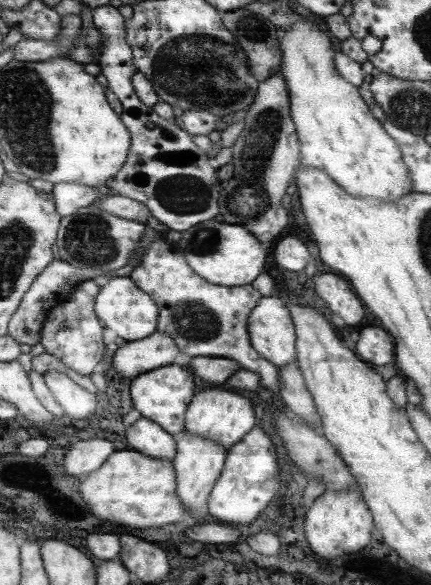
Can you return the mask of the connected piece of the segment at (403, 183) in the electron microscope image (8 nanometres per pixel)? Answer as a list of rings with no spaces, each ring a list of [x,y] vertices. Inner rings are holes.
[[[305,17],[303,21],[291,25],[288,32],[282,32],[279,46],[281,51],[280,73],[284,75],[285,82],[287,83],[289,102],[291,103],[291,117],[293,122],[296,123],[297,135],[300,136],[301,140],[301,164],[316,167],[317,170],[323,170],[333,182],[337,183],[337,186],[341,186],[348,194],[356,195],[359,198],[380,200],[381,202],[395,202],[412,192],[412,179],[409,178],[408,167],[404,165],[400,147],[398,147],[396,141],[388,135],[388,132],[384,130],[381,122],[372,114],[371,109],[364,99],[360,97],[360,93],[356,87],[348,80],[341,78],[340,73],[336,70],[336,62],[334,60],[336,54],[333,54],[331,40],[329,40],[319,28],[315,28],[315,26],[311,28],[311,22],[309,22],[308,19],[309,18]]]

